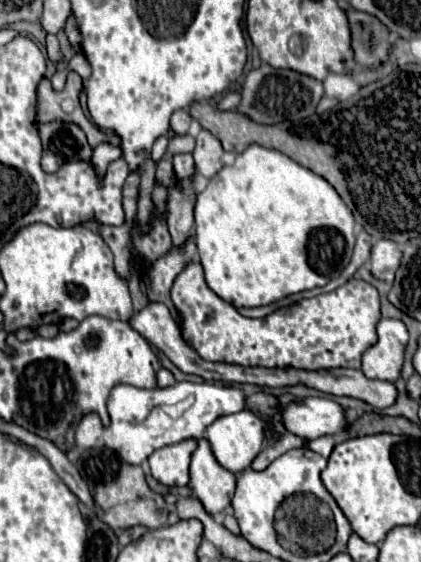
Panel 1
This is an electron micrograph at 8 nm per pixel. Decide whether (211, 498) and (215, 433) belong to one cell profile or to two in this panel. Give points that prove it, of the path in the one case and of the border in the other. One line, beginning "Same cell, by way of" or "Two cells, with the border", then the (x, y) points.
Two cells, with the border (203, 439), (210, 443), (210, 448), (218, 464), (236, 475)

